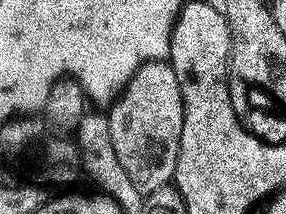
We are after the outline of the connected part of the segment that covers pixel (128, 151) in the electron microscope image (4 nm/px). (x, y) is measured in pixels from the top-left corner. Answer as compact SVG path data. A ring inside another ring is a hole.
M168 61L143 65L116 98L107 116L115 154L138 191L150 195L169 188L176 179L184 130L182 87L174 67Z

